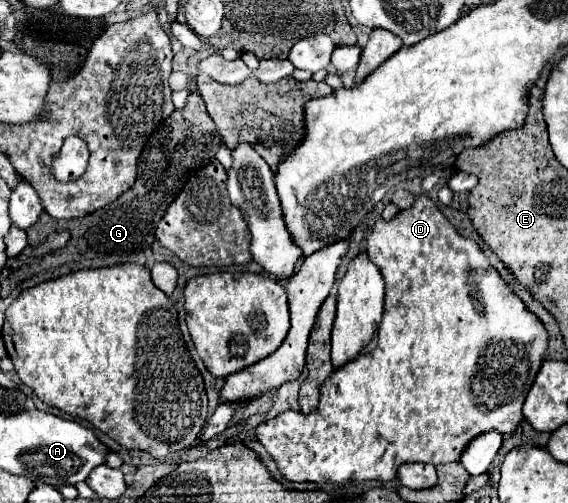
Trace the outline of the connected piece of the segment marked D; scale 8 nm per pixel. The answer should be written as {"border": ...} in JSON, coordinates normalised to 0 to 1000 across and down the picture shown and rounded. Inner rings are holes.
{"border":[[[741,386],[731,394],[727,410],[717,417],[699,421],[699,429],[685,441],[678,437],[664,437],[660,449],[653,453],[653,465],[646,473],[646,505],[650,513],[671,533],[671,545],[678,553],[678,620],[674,620],[674,636],[671,648],[664,656],[664,692],[653,704],[639,704],[629,708],[621,716],[614,716],[604,732],[593,732],[569,763],[562,775],[562,807],[555,819],[548,823],[533,823],[533,819],[495,819],[491,827],[470,835],[467,843],[456,843],[449,851],[449,867],[452,875],[477,899],[477,907],[484,911],[491,934],[502,942],[505,954],[551,954],[551,958],[611,958],[614,950],[621,954],[688,954],[699,950],[699,926],[706,926],[710,918],[755,918],[755,922],[783,922],[783,918],[805,918],[805,907],[812,903],[812,891],[819,891],[819,883],[826,883],[826,875],[833,875],[833,867],[843,867],[847,859],[882,859],[882,863],[896,863],[903,859],[914,839],[921,835],[921,795],[928,787],[928,779],[935,775],[935,763],[945,751],[945,740],[952,732],[956,720],[956,704],[963,696],[967,684],[967,664],[960,656],[960,648],[952,644],[952,636],[921,604],[921,596],[903,584],[896,561],[889,561],[882,553],[882,545],[861,525],[861,517],[854,513],[847,489],[829,477],[812,469],[801,449],[780,429],[780,421],[769,414],[769,406]],[[798,660],[805,660],[805,668],[819,668],[819,676],[812,676],[812,692],[805,692],[805,724],[798,724]]]}

